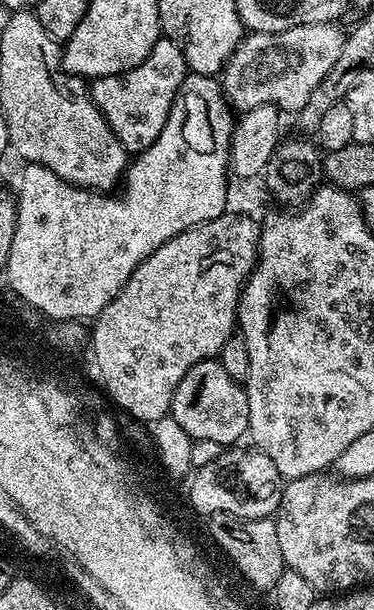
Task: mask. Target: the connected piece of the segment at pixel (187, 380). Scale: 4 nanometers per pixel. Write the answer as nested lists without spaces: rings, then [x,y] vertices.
[[[218,358],[196,362],[196,366],[192,366],[192,370],[180,378],[180,386],[176,386],[170,403],[169,415],[180,422],[180,426],[184,426],[194,442],[207,440],[210,444],[234,446],[250,430],[246,389],[232,378],[232,374],[228,374],[228,370],[224,370],[222,361]]]

